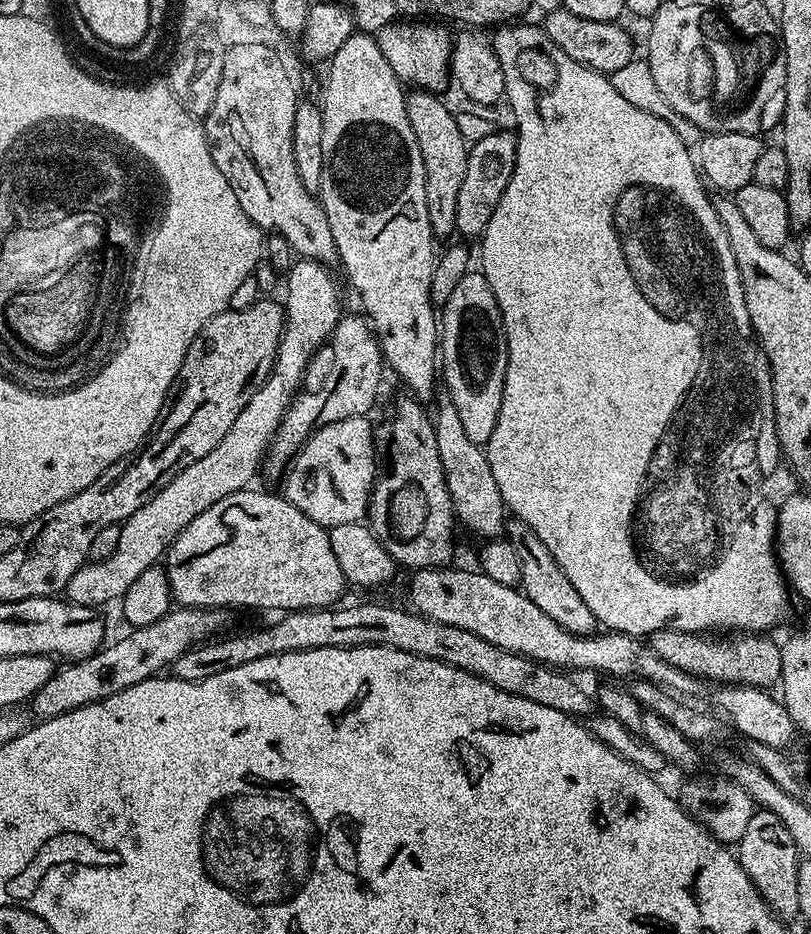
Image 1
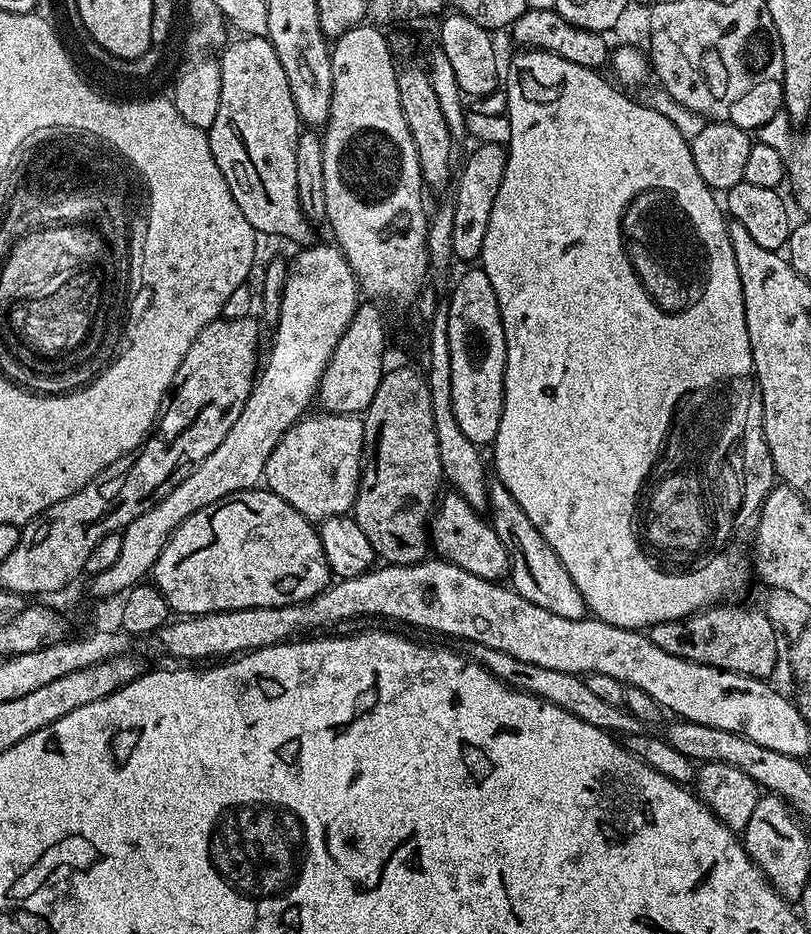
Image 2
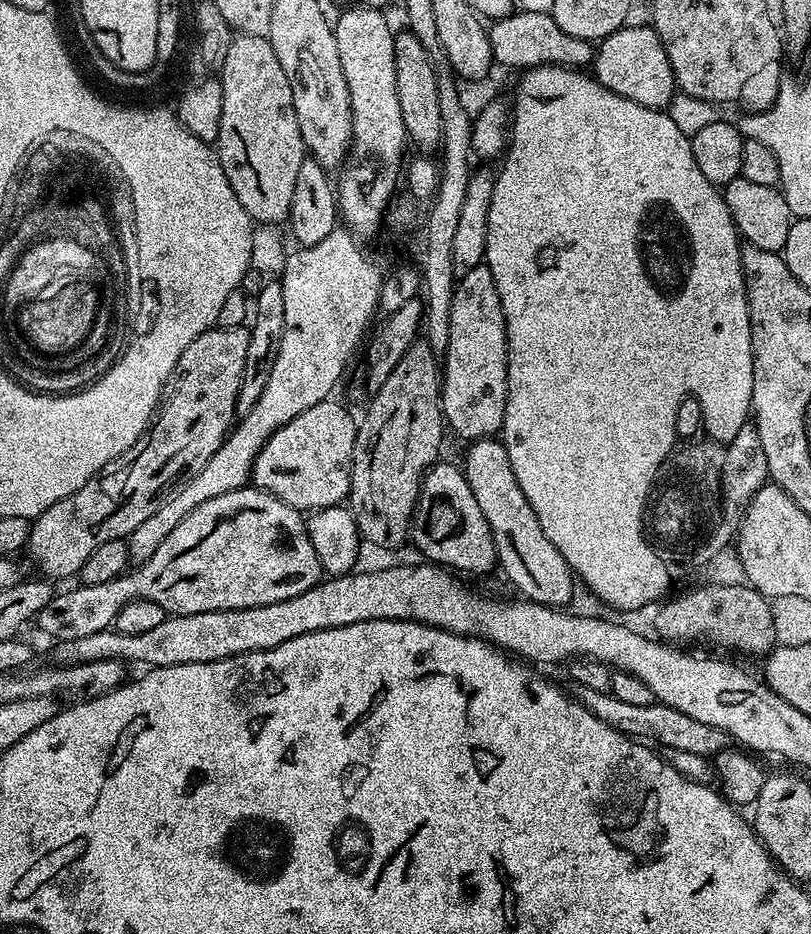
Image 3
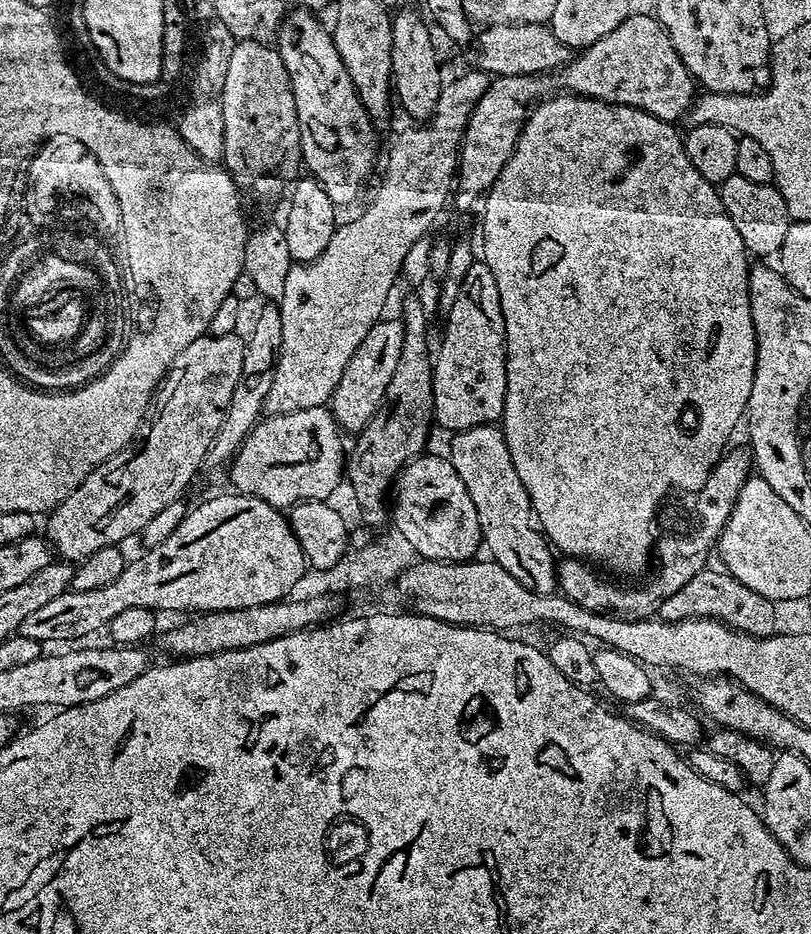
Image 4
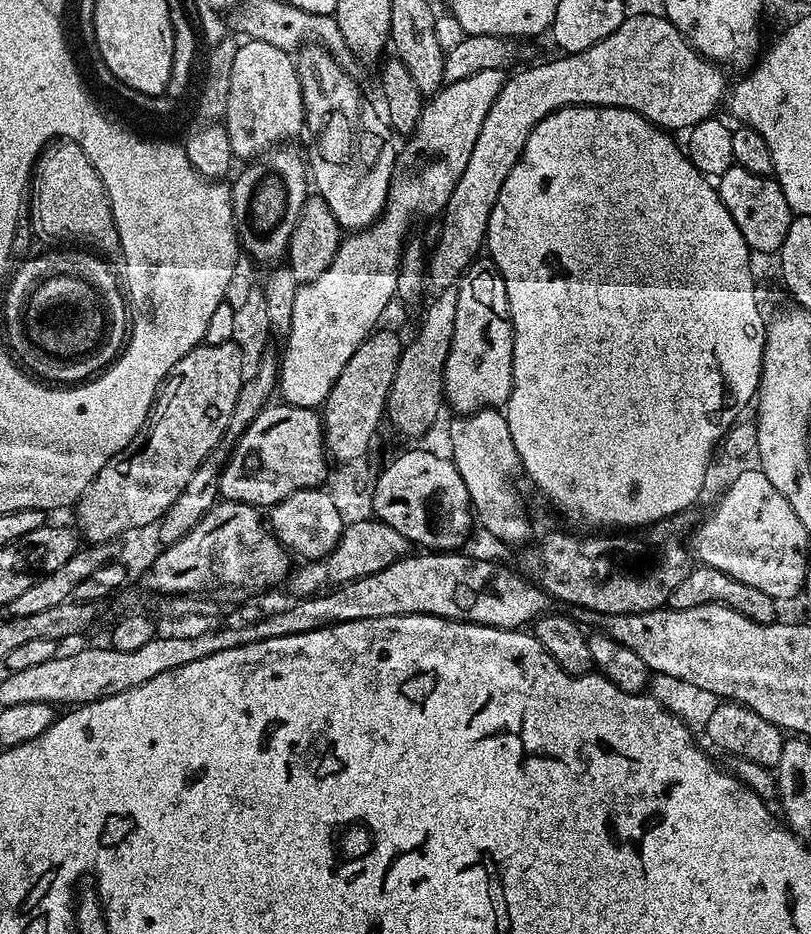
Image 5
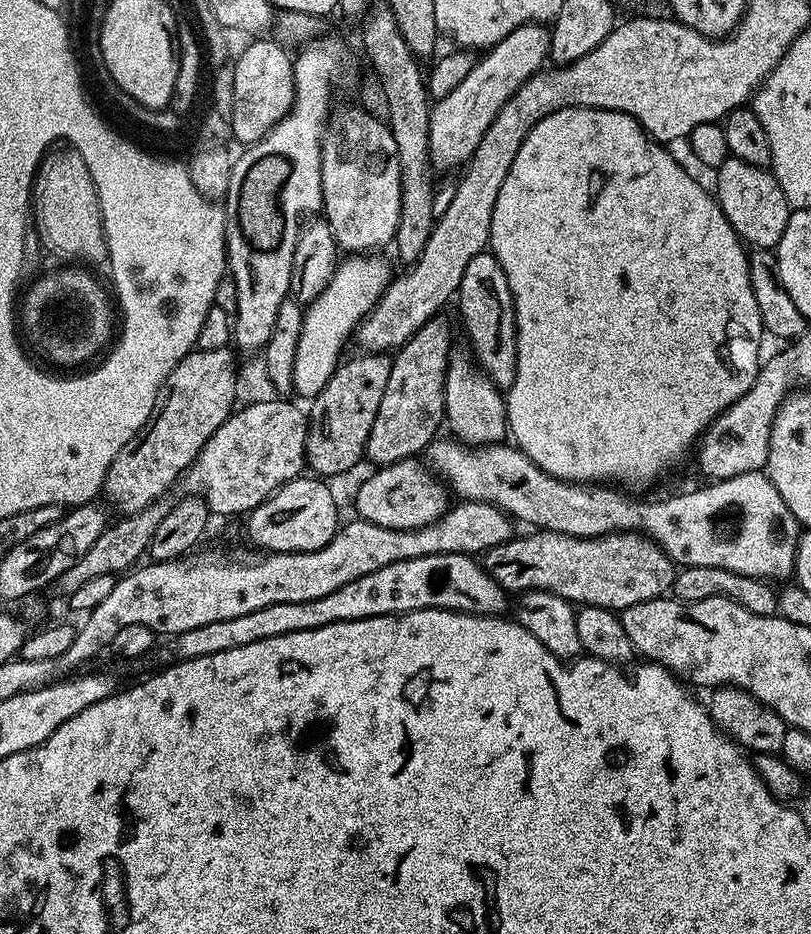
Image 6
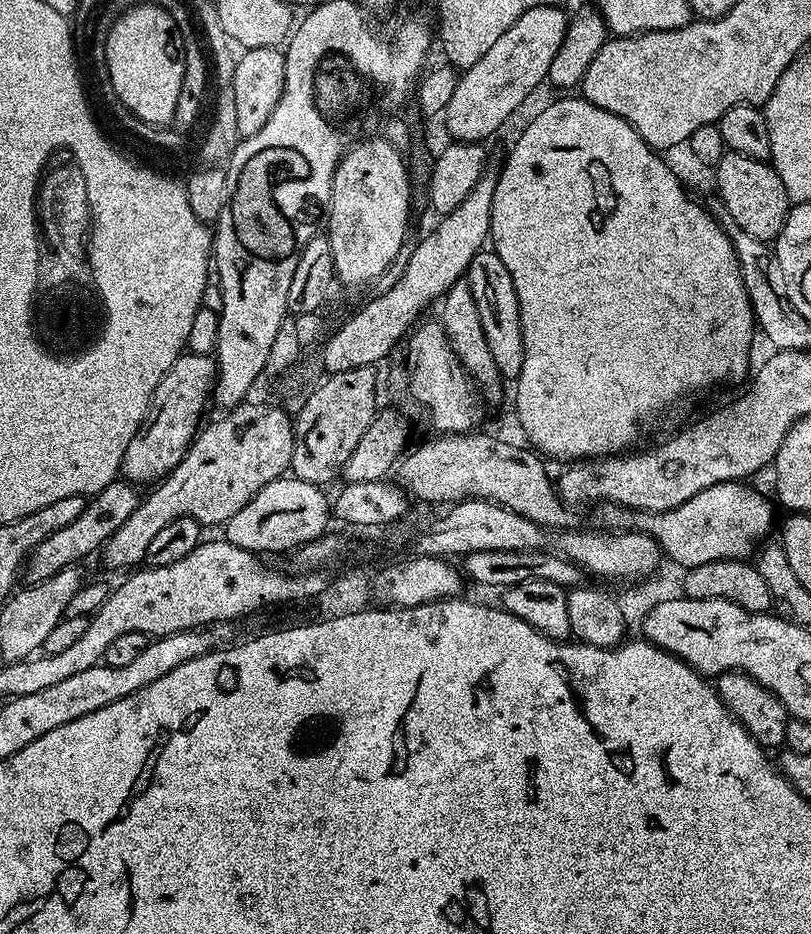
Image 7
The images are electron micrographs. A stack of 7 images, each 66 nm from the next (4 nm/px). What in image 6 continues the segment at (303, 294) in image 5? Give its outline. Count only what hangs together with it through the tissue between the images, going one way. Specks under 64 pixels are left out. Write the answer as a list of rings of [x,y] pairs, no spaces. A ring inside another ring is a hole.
[[[543,23],[518,26],[518,30],[506,34],[502,42],[487,49],[450,94],[432,104],[428,150],[433,169],[448,172],[451,168],[467,165],[474,150],[478,150],[478,142],[482,142],[482,134],[486,134],[490,122],[498,118],[498,110],[506,106],[508,99],[535,72],[545,67],[551,47],[552,37]],[[348,254],[337,263],[336,273],[330,278],[326,290],[303,309],[301,337],[294,356],[293,386],[295,395],[317,396],[330,382],[345,355],[344,347],[353,339],[356,325],[380,300],[394,279],[394,271],[380,254]]]

